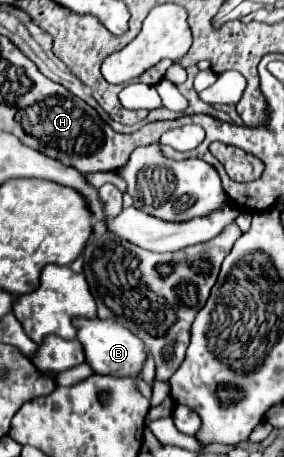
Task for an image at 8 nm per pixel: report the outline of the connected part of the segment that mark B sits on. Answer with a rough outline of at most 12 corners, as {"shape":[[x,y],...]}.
{"shape":[[75,317],[85,363],[101,375],[137,375],[145,343],[127,327]]}

